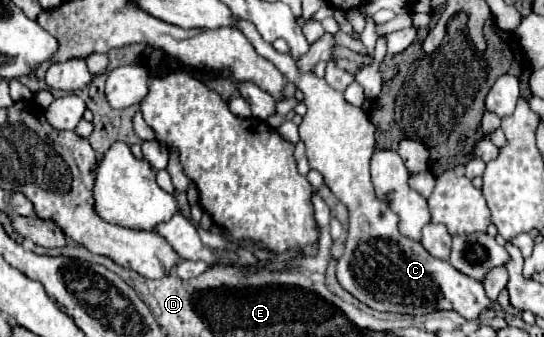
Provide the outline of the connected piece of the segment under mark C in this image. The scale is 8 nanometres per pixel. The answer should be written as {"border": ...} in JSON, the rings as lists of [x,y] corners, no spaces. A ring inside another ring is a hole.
{"border":[[[235,18],[235,28],[245,34],[259,56],[275,64],[275,68],[294,82],[305,96],[307,114],[299,126],[299,134],[307,148],[309,166],[321,172],[325,184],[349,212],[349,236],[335,268],[337,282],[359,302],[379,312],[429,314],[435,310],[455,310],[467,320],[479,318],[479,314],[493,304],[483,284],[455,272],[447,260],[433,258],[419,242],[403,236],[397,228],[397,214],[391,212],[385,202],[377,200],[369,176],[369,160],[375,150],[375,128],[371,128],[367,114],[351,106],[343,98],[343,92],[331,88],[325,78],[317,78],[312,72],[301,74],[294,59],[267,44],[251,22]]]}

